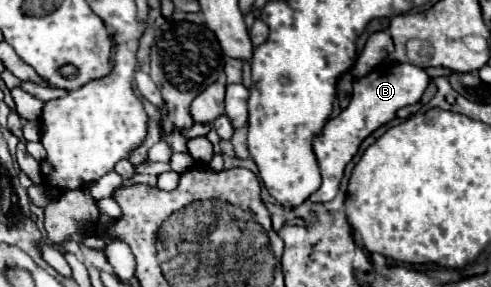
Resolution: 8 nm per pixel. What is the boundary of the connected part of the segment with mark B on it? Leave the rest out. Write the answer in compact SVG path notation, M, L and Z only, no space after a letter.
M383 64L383 66L377 66L373 72L369 72L367 76L355 80L349 106L337 118L331 118L325 124L321 136L317 136L313 142L313 150L315 150L315 156L319 162L323 182L321 182L321 188L311 194L309 200L311 202L333 200L335 194L339 192L339 182L343 178L343 170L351 162L351 158L357 154L359 144L371 132L375 132L379 126L391 122L399 108L419 102L423 92L427 90L429 82L431 80L425 74L425 70L419 66L413 66L413 64Z

